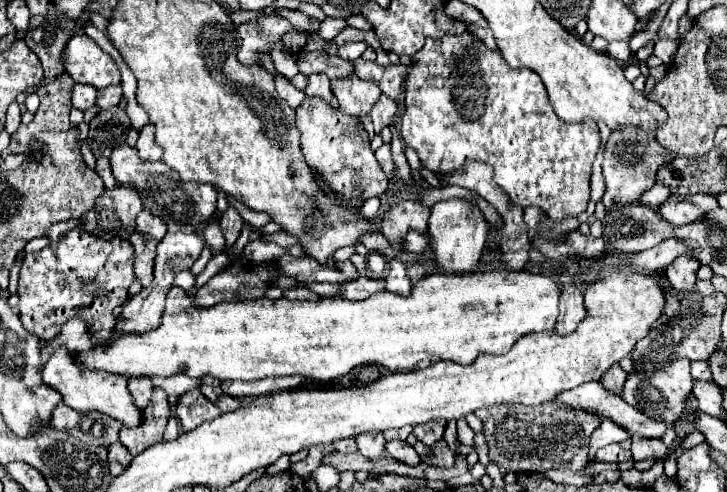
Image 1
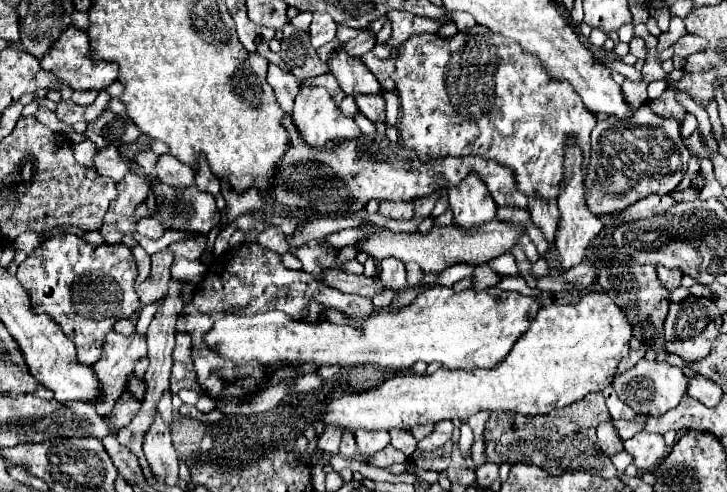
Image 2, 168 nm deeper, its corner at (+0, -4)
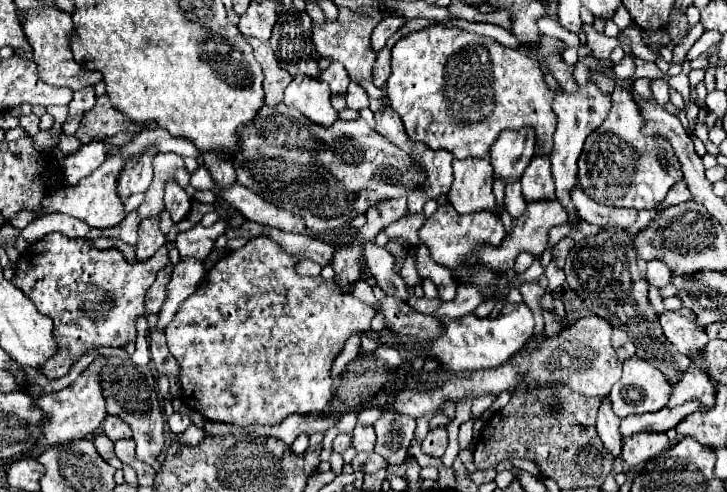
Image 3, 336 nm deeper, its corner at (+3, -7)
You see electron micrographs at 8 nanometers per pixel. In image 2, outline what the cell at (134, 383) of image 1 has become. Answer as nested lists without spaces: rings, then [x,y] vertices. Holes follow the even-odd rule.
[[[123,394],[123,396],[115,402],[115,406],[113,406],[113,410],[111,410],[111,416],[109,416],[111,432],[117,434],[121,428],[129,426],[129,422],[131,422],[133,416],[139,412],[139,408],[141,408],[141,402],[139,402],[139,400],[135,400],[133,396],[125,396],[125,394]]]

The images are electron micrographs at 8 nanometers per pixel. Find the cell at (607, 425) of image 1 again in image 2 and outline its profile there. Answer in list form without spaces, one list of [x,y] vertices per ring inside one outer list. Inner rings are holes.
[[[639,414],[639,416],[635,416],[633,420],[619,420],[619,422],[615,422],[615,426],[617,426],[619,436],[621,436],[623,440],[629,440],[631,436],[639,434],[639,432],[645,428],[645,422],[647,422],[647,416],[645,416],[645,414]]]

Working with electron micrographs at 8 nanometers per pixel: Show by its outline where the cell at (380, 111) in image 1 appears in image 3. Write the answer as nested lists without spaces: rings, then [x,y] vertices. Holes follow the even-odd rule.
[[[350,83],[348,93],[346,93],[346,103],[348,103],[350,109],[360,111],[360,109],[366,109],[370,105],[370,97],[368,97],[368,93],[360,85]]]

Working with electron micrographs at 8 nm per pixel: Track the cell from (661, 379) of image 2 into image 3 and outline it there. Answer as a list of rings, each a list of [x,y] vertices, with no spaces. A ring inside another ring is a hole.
[[[630,357],[624,361],[624,371],[622,377],[618,379],[618,383],[612,387],[610,393],[610,401],[612,401],[612,409],[618,417],[630,417],[630,415],[642,415],[642,413],[654,413],[662,407],[666,407],[670,395],[672,395],[672,383],[666,379],[666,375],[656,369],[654,365],[650,365],[648,361],[640,359],[640,357]]]

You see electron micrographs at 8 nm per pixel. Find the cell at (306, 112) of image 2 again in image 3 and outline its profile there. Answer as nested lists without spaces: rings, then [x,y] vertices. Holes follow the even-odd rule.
[[[296,75],[292,83],[286,87],[284,103],[304,113],[312,123],[320,123],[322,127],[330,127],[338,113],[330,105],[330,87],[314,77]]]

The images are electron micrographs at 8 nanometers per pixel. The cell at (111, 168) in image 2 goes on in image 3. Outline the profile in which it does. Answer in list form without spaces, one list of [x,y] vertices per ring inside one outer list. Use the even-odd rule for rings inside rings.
[[[102,141],[82,145],[82,149],[62,161],[64,177],[68,183],[76,183],[84,179],[84,175],[92,175],[106,161],[106,145]]]

